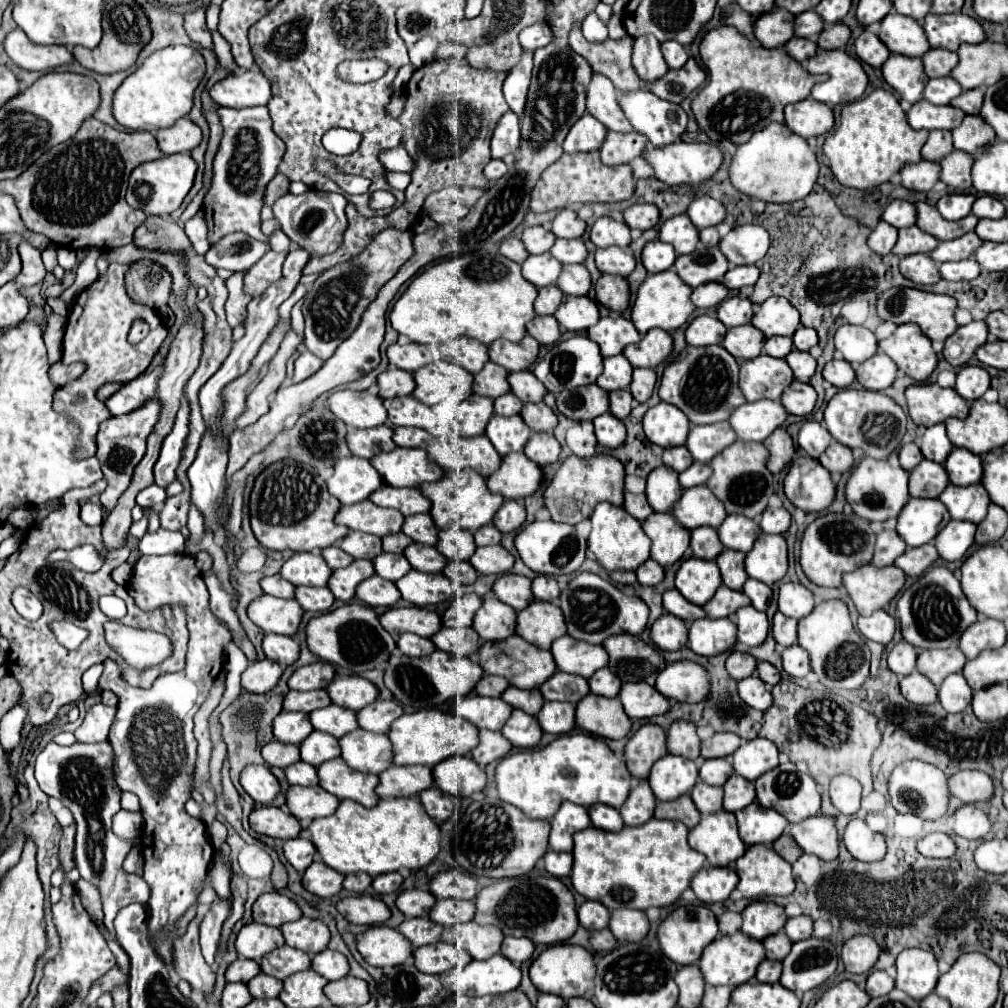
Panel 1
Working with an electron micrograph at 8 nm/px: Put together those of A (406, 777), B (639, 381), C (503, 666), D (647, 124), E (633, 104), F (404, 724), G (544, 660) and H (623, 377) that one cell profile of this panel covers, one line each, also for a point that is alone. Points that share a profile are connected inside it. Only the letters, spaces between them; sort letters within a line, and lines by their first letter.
A
B
C G
D E
F
H

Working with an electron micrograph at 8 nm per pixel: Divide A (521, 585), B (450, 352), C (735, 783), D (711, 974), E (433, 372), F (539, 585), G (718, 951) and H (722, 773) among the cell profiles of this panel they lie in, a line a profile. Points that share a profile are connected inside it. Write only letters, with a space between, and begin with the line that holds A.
A
B
C
D G
E
F
H

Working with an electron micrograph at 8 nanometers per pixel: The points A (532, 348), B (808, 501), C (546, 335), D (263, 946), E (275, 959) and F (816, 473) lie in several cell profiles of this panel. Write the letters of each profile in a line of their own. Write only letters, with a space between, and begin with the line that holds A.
A
B F
C
D
E

